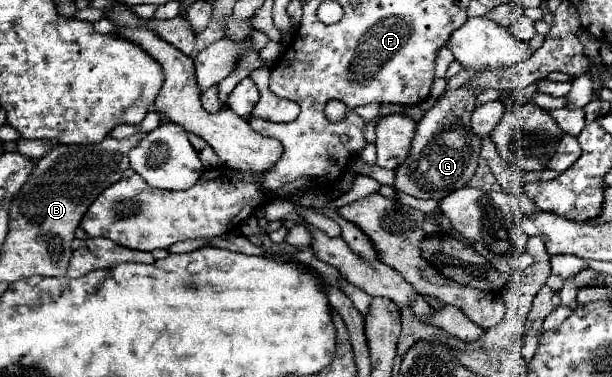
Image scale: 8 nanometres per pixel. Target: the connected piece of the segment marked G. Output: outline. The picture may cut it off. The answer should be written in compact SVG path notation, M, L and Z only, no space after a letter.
M472 86L448 90L438 98L436 106L422 116L422 120L416 126L408 156L394 170L396 174L394 188L398 192L416 198L432 198L440 202L450 192L466 186L466 182L476 172L480 158L480 144L482 144L474 136L470 126L472 108L478 94L482 94L482 90L476 90Z

